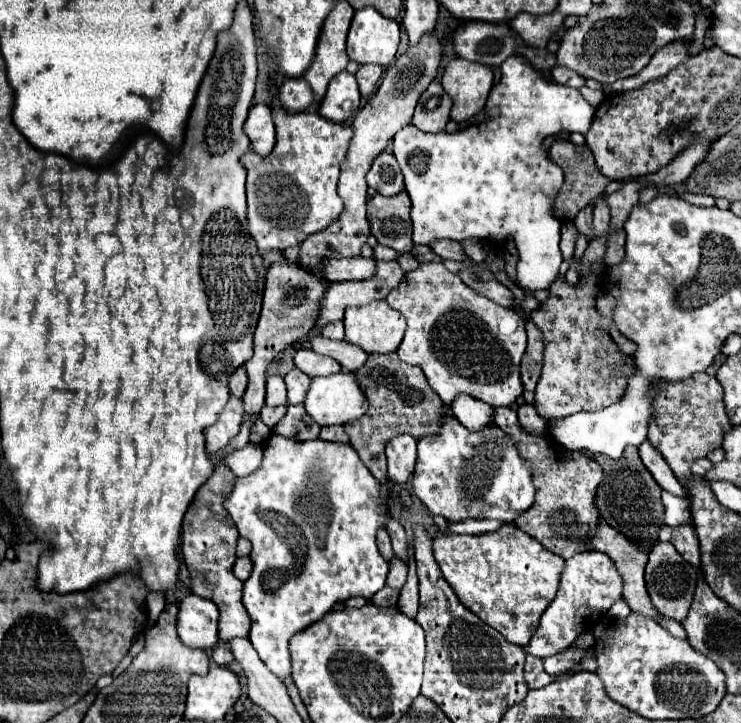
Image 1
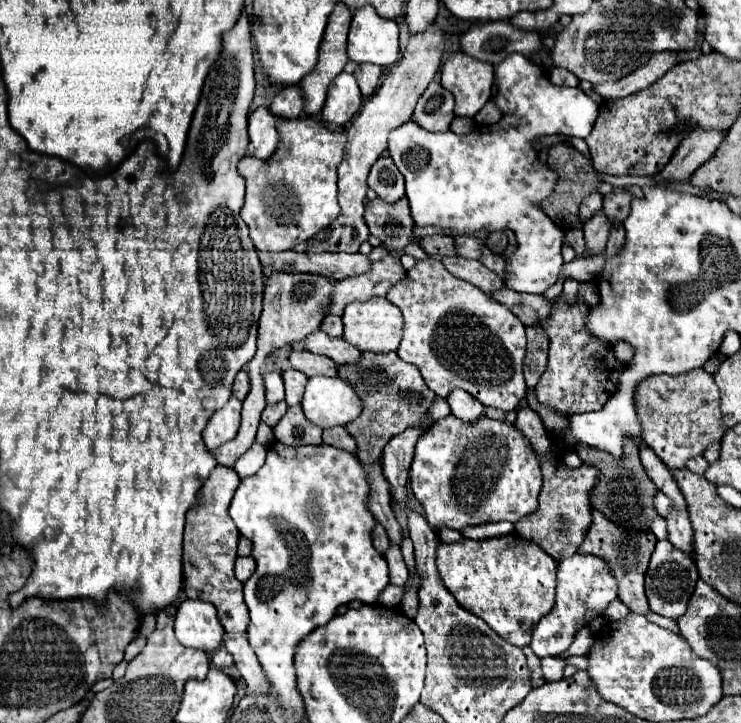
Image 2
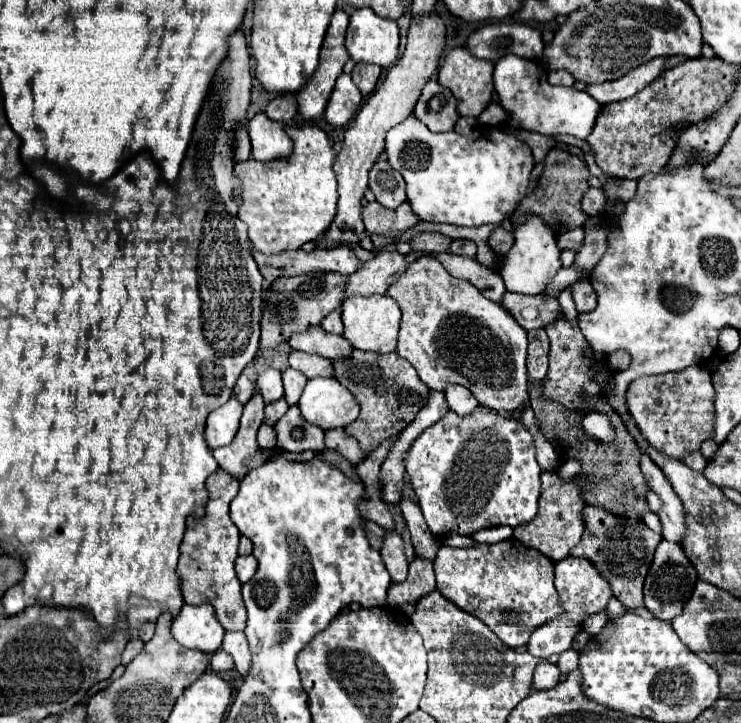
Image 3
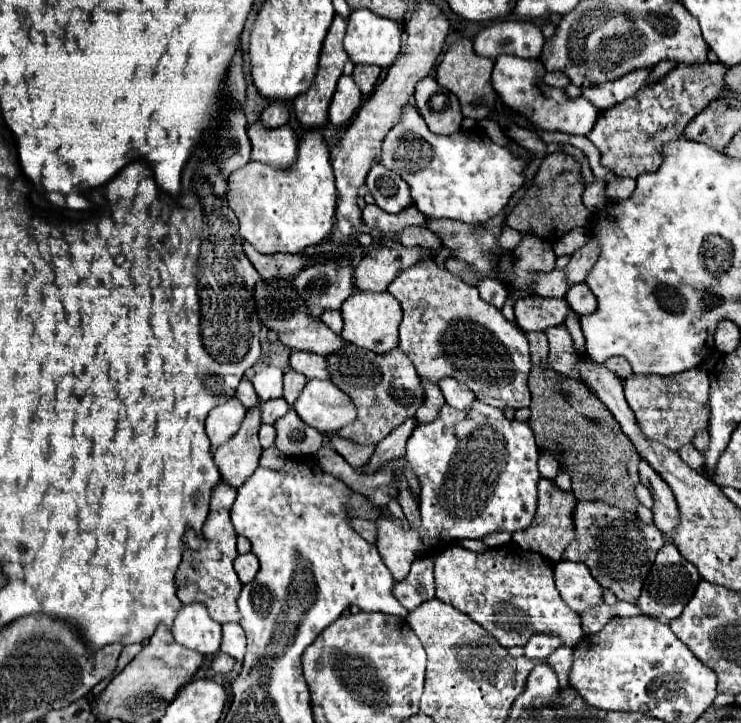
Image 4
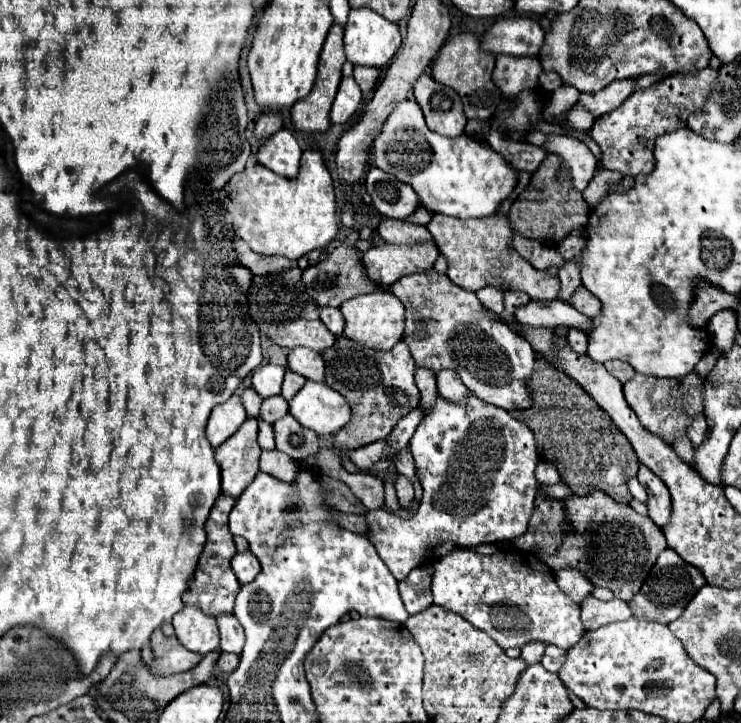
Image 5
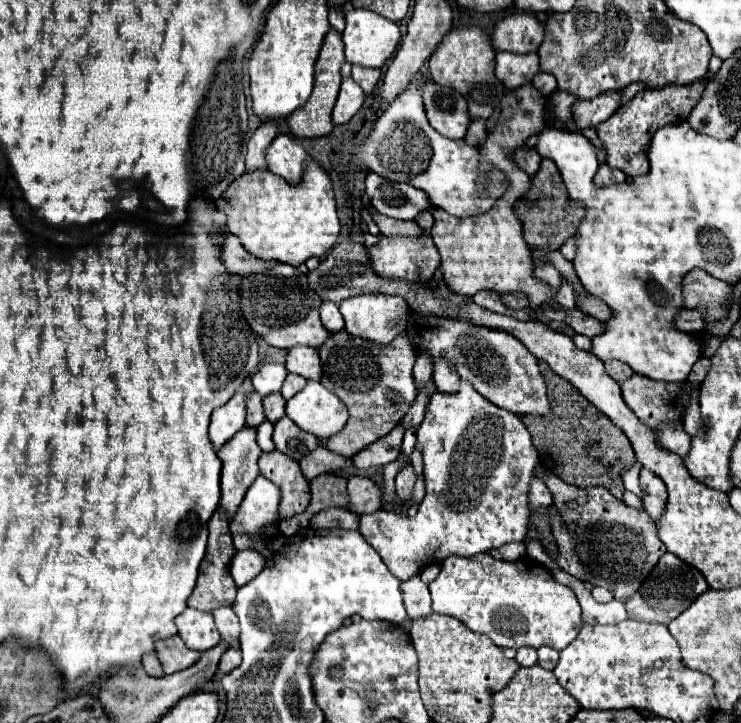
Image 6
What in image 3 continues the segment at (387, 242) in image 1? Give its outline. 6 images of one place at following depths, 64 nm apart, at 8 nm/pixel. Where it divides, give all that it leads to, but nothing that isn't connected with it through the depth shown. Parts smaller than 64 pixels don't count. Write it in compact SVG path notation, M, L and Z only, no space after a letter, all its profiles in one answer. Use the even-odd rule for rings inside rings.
M370 202L364 206L362 216L364 216L366 232L382 234L382 236L398 236L420 222L420 218L412 212L408 202L398 206L398 210L388 210L378 202Z

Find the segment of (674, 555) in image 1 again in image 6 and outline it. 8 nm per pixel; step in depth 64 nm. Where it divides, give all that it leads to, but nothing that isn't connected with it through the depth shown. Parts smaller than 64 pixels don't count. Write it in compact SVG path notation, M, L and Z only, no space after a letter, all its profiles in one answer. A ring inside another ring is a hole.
M666 552L660 562L654 566L646 582L640 586L640 590L630 596L624 606L628 612L628 618L642 620L642 622L658 622L658 624L670 624L680 612L684 612L700 594L708 590L708 584L704 576L678 556Z

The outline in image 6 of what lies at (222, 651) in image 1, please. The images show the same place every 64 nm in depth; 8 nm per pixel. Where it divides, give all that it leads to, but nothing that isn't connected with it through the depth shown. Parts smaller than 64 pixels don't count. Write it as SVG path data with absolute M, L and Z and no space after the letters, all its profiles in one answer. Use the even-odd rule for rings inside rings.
M236 648L236 650L226 650L224 652L224 656L222 656L222 660L220 660L220 670L224 672L224 674L228 674L228 672L232 672L234 668L238 668L240 666L240 662L242 662L242 654L240 654L240 648Z

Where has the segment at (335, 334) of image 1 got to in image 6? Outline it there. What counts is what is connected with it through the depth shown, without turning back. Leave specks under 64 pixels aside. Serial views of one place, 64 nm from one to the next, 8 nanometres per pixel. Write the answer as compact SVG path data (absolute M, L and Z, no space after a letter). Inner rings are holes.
M324 302L320 306L320 320L330 332L338 332L344 328L344 318L334 302Z

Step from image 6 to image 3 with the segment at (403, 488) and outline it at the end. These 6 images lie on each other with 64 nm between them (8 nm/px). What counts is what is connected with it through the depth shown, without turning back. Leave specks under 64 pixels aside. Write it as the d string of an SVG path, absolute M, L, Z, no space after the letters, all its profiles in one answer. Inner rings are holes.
M402 498L400 508L402 508L404 518L408 522L408 528L410 528L410 534L412 534L412 544L416 548L416 556L434 560L440 546L438 546L438 540L430 534L426 520L420 512L420 506L416 502L412 502L410 498Z

